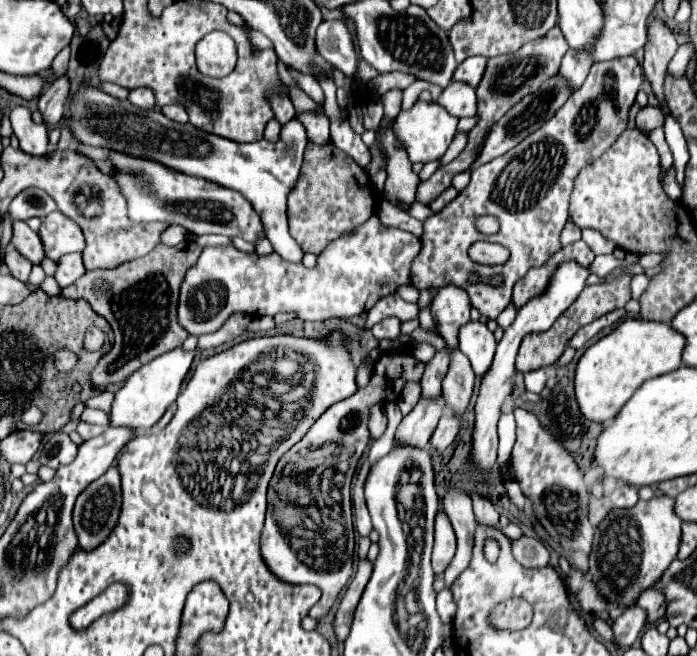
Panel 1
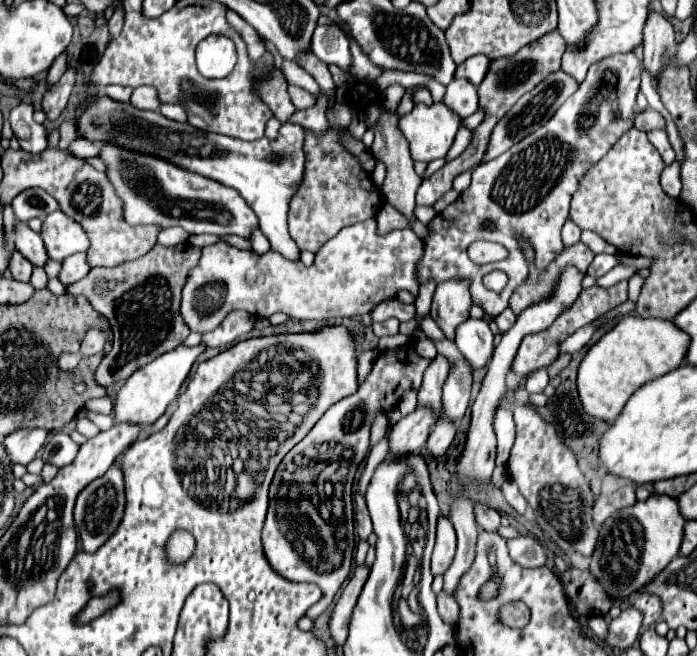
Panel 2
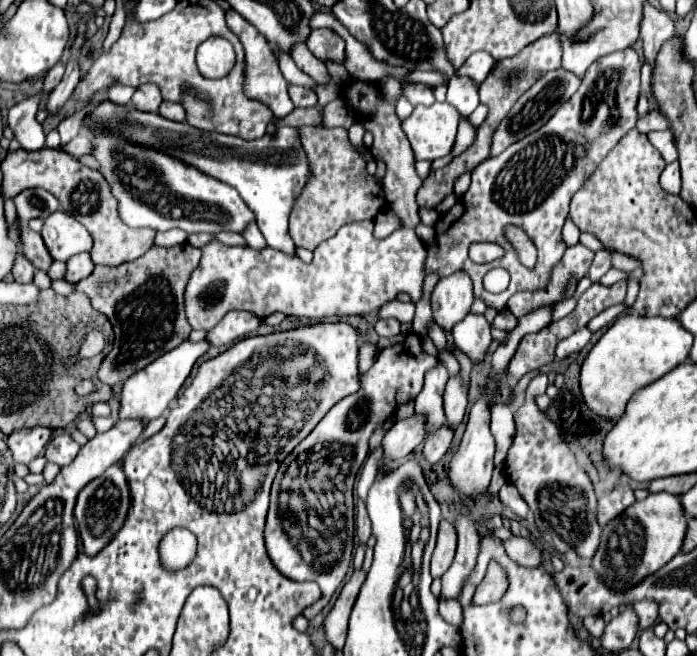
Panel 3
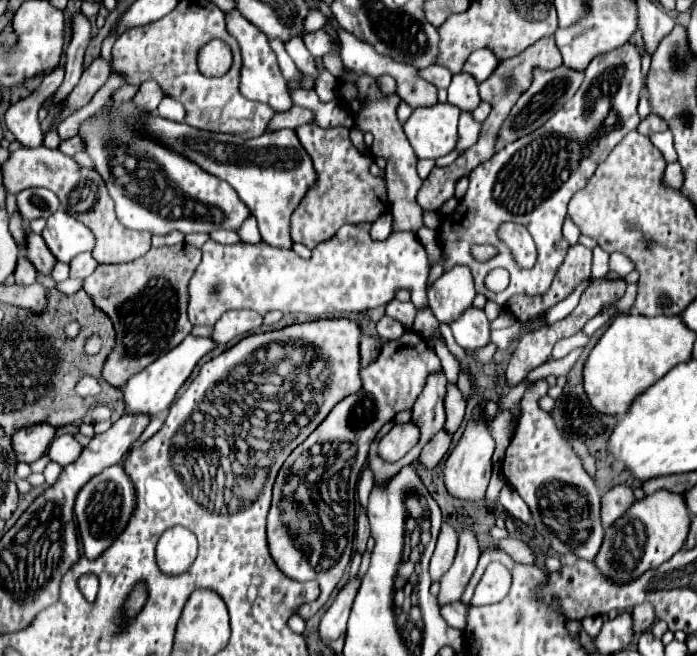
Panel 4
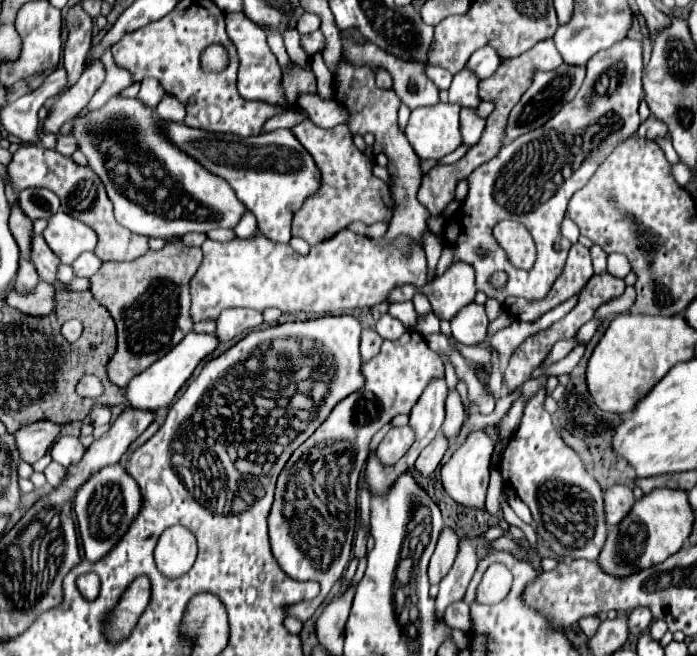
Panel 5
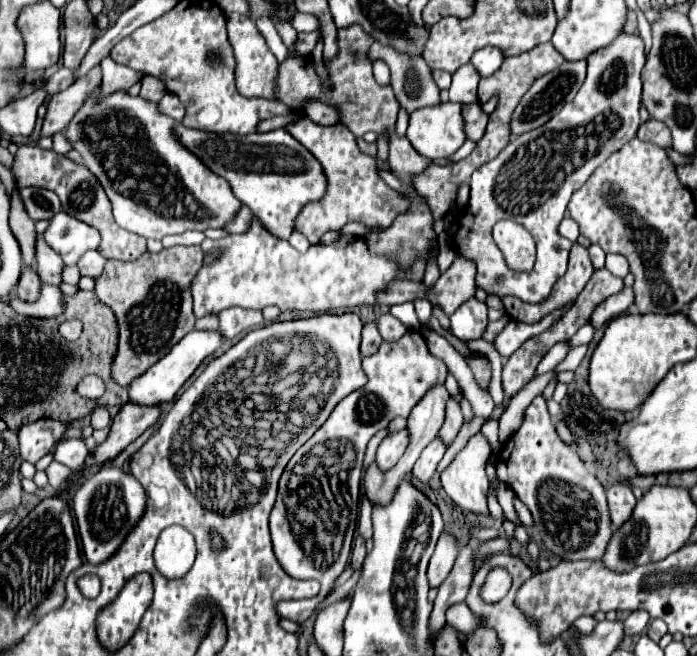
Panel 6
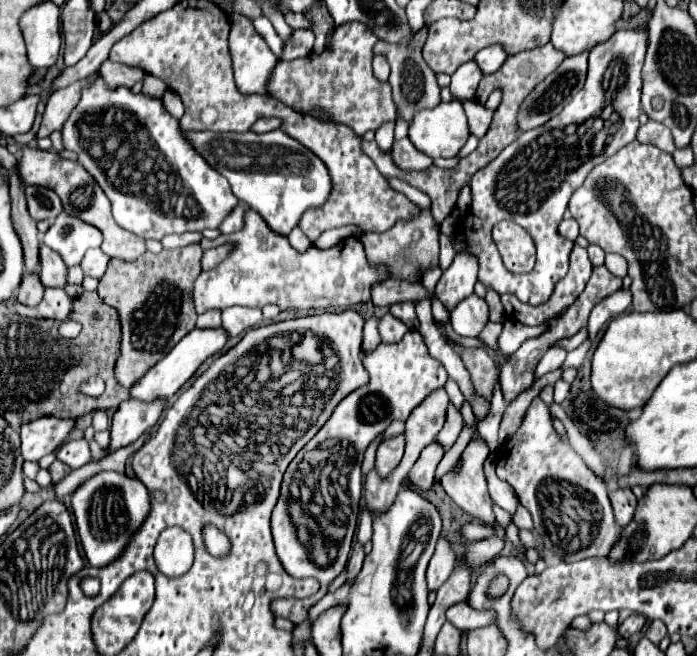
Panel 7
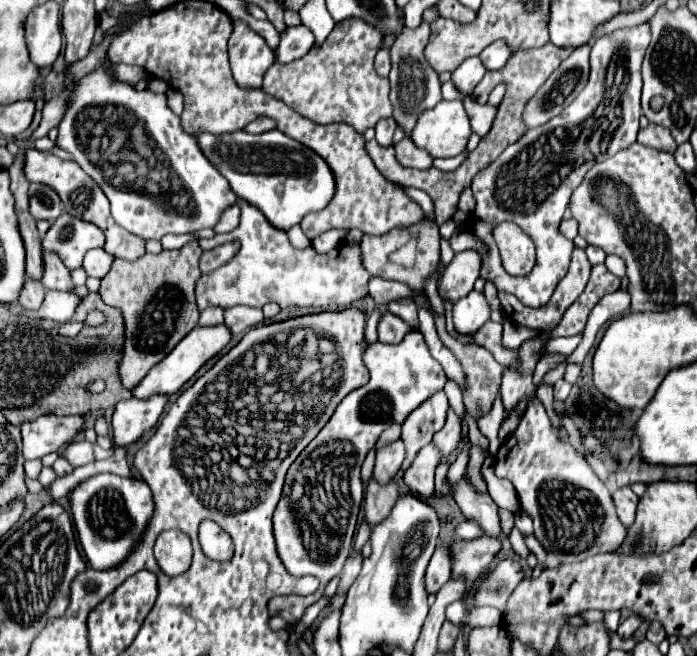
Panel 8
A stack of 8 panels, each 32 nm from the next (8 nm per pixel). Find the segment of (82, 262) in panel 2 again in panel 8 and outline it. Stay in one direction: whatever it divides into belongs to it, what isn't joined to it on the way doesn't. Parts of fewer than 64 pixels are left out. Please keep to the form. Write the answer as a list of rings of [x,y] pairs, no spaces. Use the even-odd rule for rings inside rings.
[[[94,248],[88,250],[84,256],[84,270],[88,272],[88,276],[94,278],[104,278],[108,274],[108,268],[112,266],[112,254],[102,252],[102,248]]]

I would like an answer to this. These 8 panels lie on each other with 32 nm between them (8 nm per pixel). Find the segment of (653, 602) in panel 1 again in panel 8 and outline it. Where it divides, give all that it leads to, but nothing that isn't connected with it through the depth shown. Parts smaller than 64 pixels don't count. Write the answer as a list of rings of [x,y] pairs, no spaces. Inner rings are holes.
[[[630,616],[630,618],[626,618],[626,620],[618,626],[616,632],[618,632],[618,636],[622,636],[622,638],[626,640],[626,638],[630,638],[630,636],[640,628],[640,624],[642,624],[642,620],[640,620],[638,616]]]

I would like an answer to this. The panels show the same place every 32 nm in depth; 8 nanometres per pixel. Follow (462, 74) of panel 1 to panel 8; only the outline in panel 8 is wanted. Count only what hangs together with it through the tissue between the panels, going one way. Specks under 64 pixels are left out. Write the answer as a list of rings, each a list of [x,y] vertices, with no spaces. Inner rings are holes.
[[[496,40],[496,44],[490,44],[488,48],[484,48],[480,52],[480,58],[482,58],[486,70],[502,68],[510,56],[512,56],[512,48],[508,48],[508,44],[504,44],[504,40]]]

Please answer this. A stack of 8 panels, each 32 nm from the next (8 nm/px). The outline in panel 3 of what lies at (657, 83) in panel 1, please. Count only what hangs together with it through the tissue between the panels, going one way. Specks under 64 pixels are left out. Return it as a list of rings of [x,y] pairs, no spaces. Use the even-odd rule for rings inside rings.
[[[644,2],[644,20],[640,22],[640,38],[644,42],[644,58],[654,64],[656,50],[674,34],[674,20],[668,12]]]

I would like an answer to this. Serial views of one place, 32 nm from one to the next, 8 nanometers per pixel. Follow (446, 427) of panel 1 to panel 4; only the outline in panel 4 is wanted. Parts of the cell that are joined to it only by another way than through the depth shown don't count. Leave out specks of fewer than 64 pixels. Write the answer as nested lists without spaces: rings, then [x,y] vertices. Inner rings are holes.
[[[442,430],[424,446],[424,450],[418,458],[418,464],[424,466],[426,470],[434,470],[438,466],[438,462],[444,458],[444,454],[448,452],[448,448],[450,448],[450,436]]]

